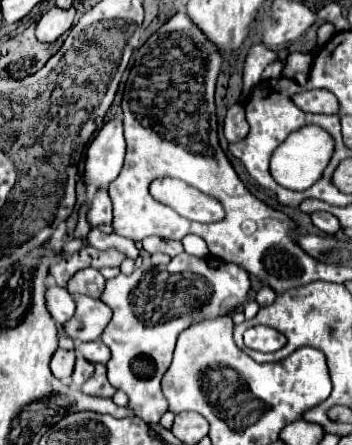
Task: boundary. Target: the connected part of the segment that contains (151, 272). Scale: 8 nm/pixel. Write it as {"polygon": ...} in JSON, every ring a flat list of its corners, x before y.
{"polygon":[[180,253,168,265,160,265,160,267,152,265,150,259,144,259,142,265,136,267,130,275,120,273,116,279,106,281,106,287,100,299,114,311,112,321,102,333,102,341,106,343,112,355,110,361,106,363,106,369,108,369,108,381,116,389,128,395,126,409,130,409,136,417,140,417,148,425,158,423,160,417,168,411,168,403,160,391,160,381,166,369,170,367,178,335,192,323,232,313,246,301,248,289,250,289,250,279,240,265,226,263,220,269,210,269,208,261,200,257,192,257,188,253]]}

